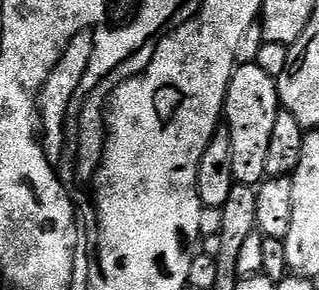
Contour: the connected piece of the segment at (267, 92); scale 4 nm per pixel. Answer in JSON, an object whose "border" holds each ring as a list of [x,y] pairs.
{"border":[[[239,65],[227,88],[225,106],[225,128],[231,136],[231,162],[236,182],[241,185],[258,186],[267,177],[269,143],[273,140],[273,127],[277,124],[277,115],[281,112],[279,87],[276,78],[265,75],[259,65]]]}

